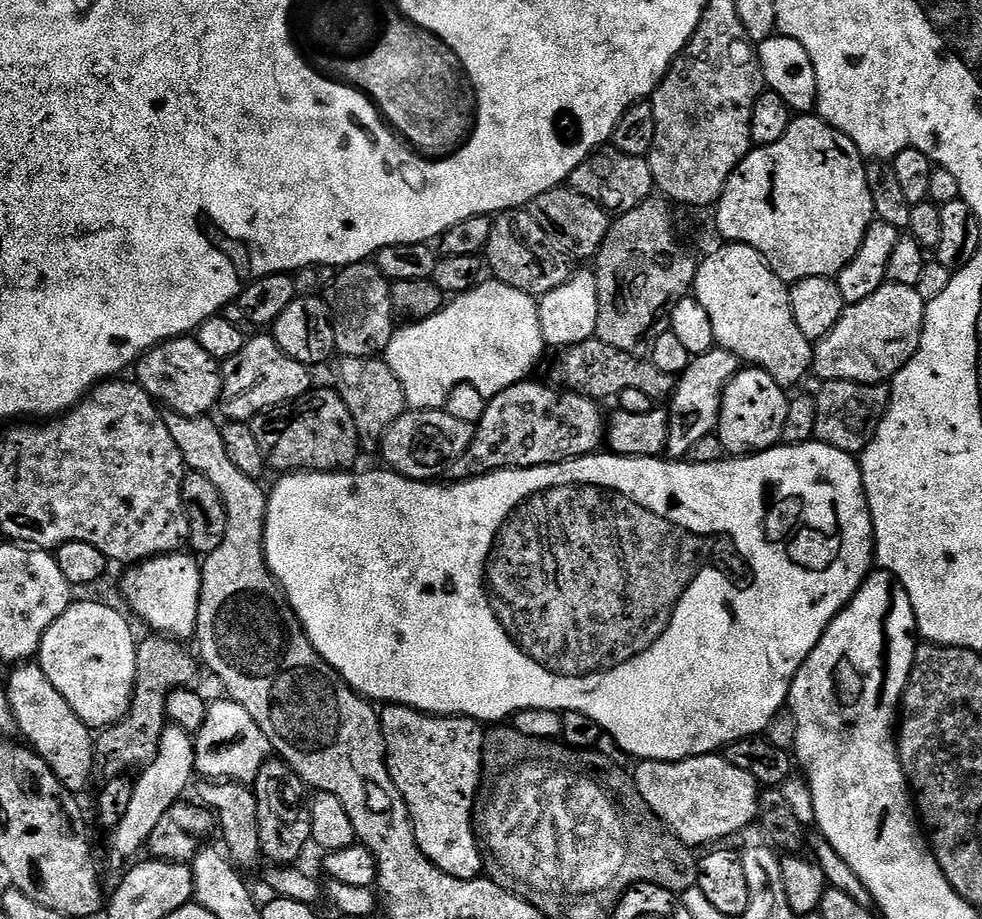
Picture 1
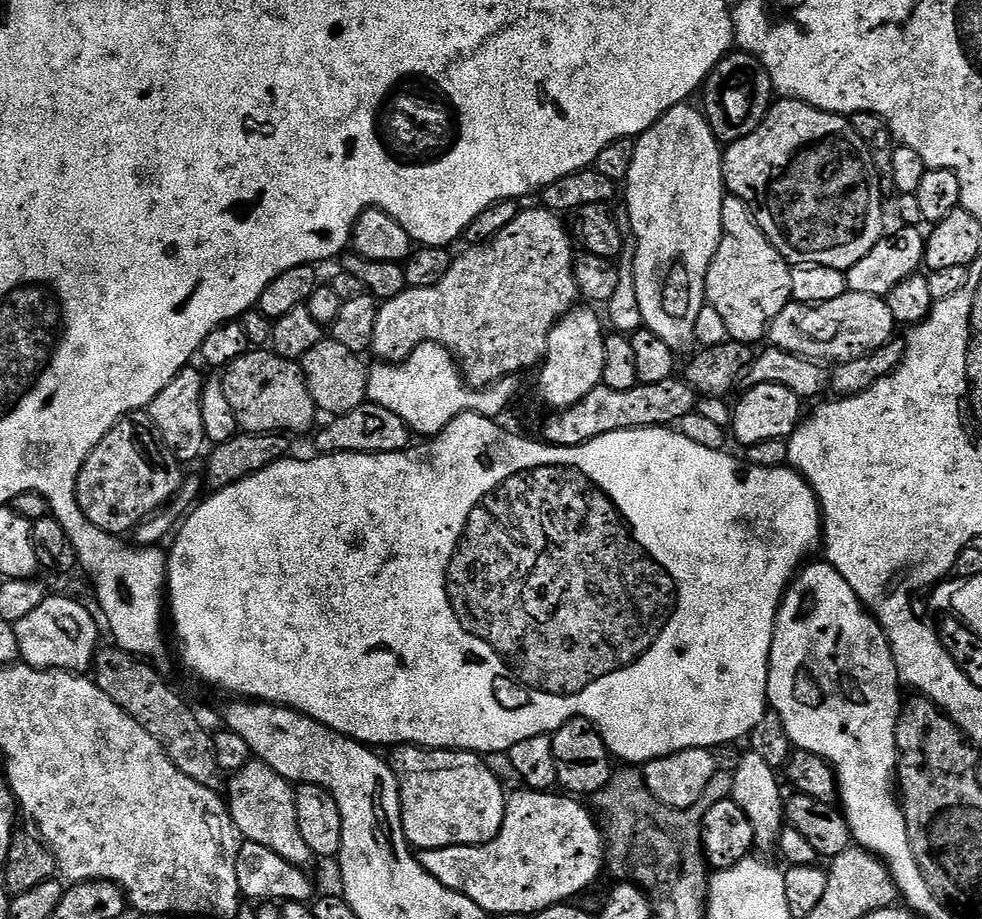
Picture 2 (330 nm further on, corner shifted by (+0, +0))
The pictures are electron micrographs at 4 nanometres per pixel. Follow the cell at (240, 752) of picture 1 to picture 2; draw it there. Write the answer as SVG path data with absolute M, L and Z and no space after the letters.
M252 759L245 768L231 773L226 784L226 803L228 813L232 815L232 825L245 841L266 846L294 867L307 869L308 863L313 863L310 846L306 846L302 834L298 834L298 810L293 785L282 778L282 774L270 770L270 766L262 761Z

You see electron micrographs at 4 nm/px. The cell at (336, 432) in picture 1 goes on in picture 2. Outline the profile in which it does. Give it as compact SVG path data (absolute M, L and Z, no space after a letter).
M250 350L223 369L222 379L226 399L243 431L258 434L313 431L318 409L306 386L303 367L297 361L282 358L271 350Z

